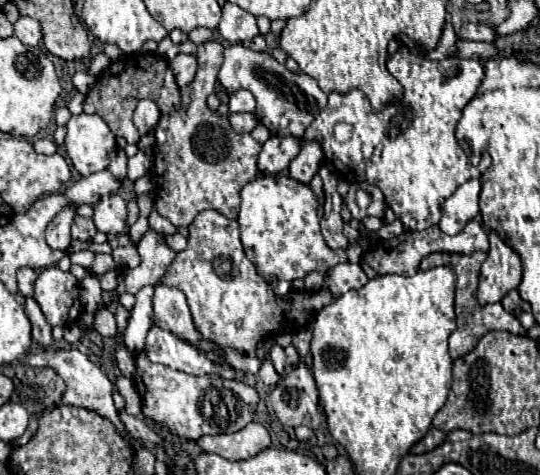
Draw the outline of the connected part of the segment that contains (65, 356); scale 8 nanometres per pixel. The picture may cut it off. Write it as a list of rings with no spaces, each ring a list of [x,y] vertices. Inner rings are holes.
[[[45,349],[45,351],[41,351],[41,353],[29,353],[29,355],[25,357],[25,365],[31,365],[31,367],[51,365],[51,367],[63,377],[63,381],[65,381],[65,385],[67,385],[67,391],[63,393],[63,399],[61,399],[63,405],[77,405],[77,407],[95,411],[95,413],[107,417],[119,431],[127,433],[127,431],[125,431],[125,425],[119,421],[117,409],[115,409],[115,405],[113,405],[115,385],[109,381],[107,373],[103,373],[93,361],[89,361],[87,355],[83,355],[83,353],[77,351],[77,349]]]

